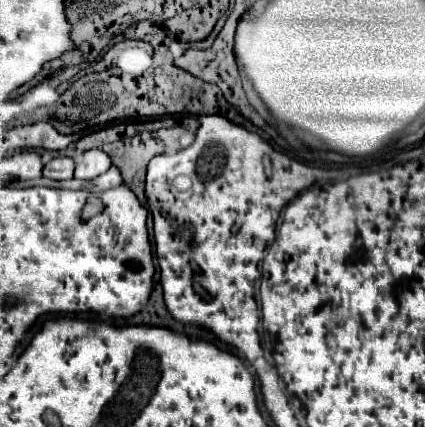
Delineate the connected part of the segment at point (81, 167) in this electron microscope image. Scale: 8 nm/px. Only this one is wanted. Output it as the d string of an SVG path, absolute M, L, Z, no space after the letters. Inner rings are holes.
M90 149L84 153L82 161L76 165L76 179L94 179L110 169L110 157L102 149Z

